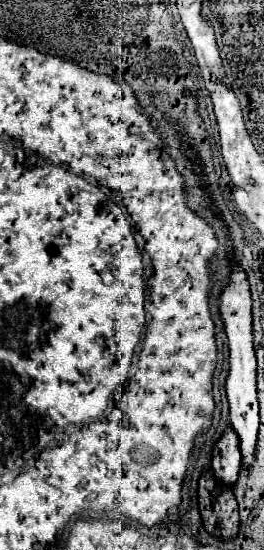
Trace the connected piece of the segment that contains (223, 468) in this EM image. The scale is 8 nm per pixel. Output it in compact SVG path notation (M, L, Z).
M227 427L219 437L219 441L213 445L211 469L215 477L227 485L233 485L237 481L241 469L241 449L239 437L231 427Z

